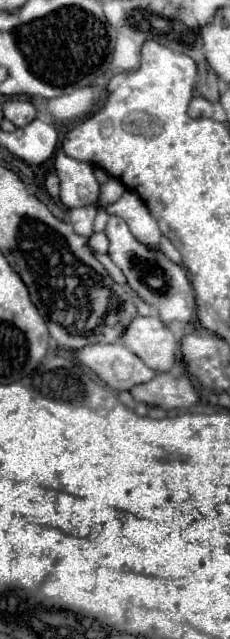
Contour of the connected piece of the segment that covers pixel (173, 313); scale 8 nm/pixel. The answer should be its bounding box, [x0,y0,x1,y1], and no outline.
[106,216,194,322]

